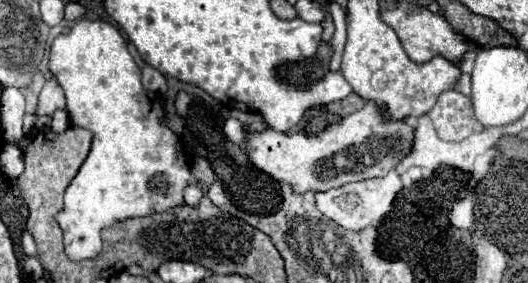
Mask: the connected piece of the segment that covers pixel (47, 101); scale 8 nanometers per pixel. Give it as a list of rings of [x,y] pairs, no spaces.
[[[48,80],[40,92],[36,116],[50,116],[56,108],[64,108],[64,92],[60,92],[60,86],[56,80]]]

